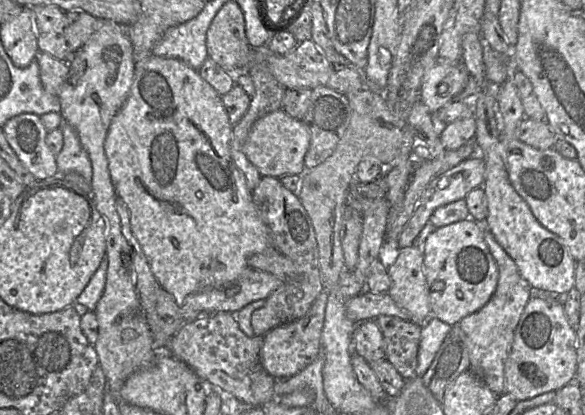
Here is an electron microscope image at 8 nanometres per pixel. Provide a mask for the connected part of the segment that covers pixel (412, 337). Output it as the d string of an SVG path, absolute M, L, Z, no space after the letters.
M388 315L378 316L375 322L383 335L385 358L405 380L416 377L422 325Z

